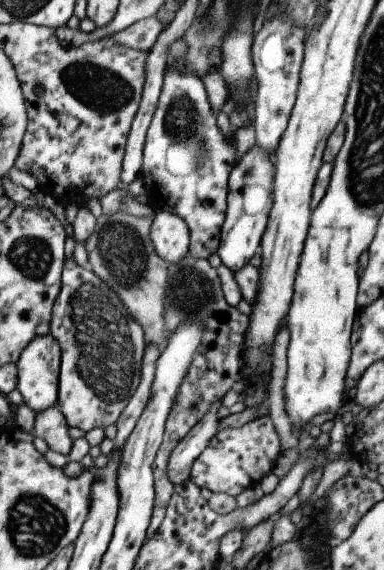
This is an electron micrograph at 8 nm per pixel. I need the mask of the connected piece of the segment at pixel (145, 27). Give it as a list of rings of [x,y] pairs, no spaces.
[[[155,16],[146,17],[133,22],[124,30],[119,30],[104,38],[110,38],[116,44],[126,45],[131,49],[148,52],[149,48],[156,42],[158,35],[162,32],[162,28],[164,26]]]

